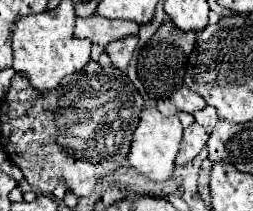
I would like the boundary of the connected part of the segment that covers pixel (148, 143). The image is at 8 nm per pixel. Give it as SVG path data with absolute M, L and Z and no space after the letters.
M144 109L140 115L140 123L134 131L130 153L128 153L128 163L140 171L142 175L150 177L152 181L166 181L172 171L174 171L174 157L178 153L178 145L182 141L182 125L180 119L174 117L164 117L158 109Z

